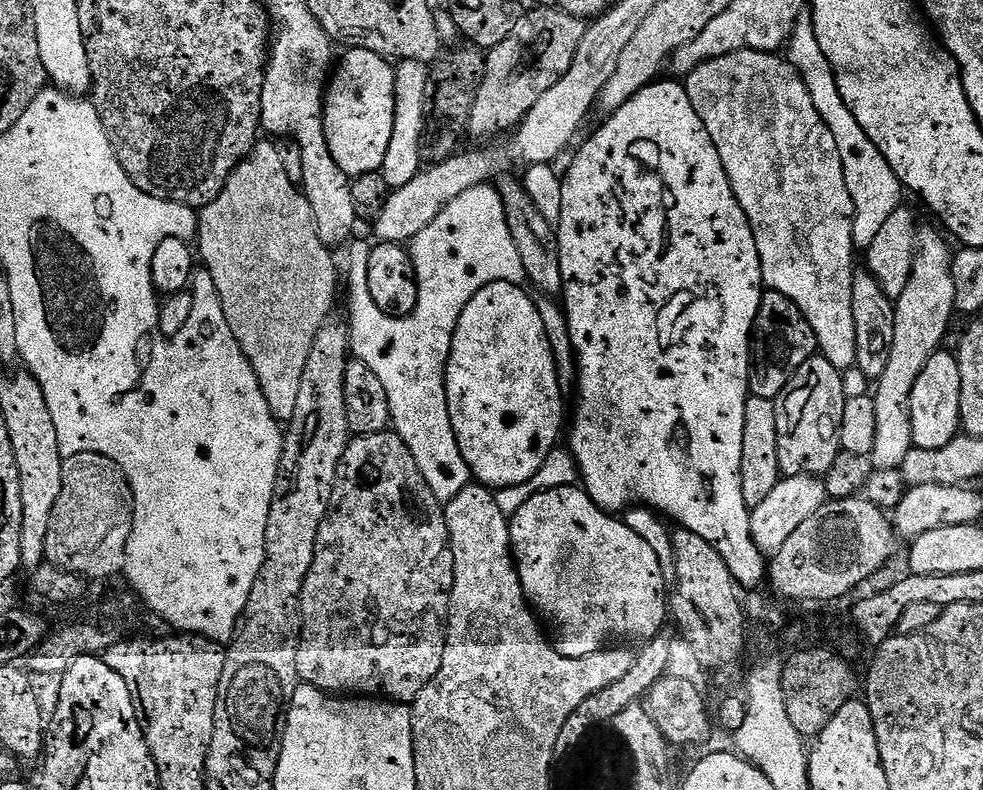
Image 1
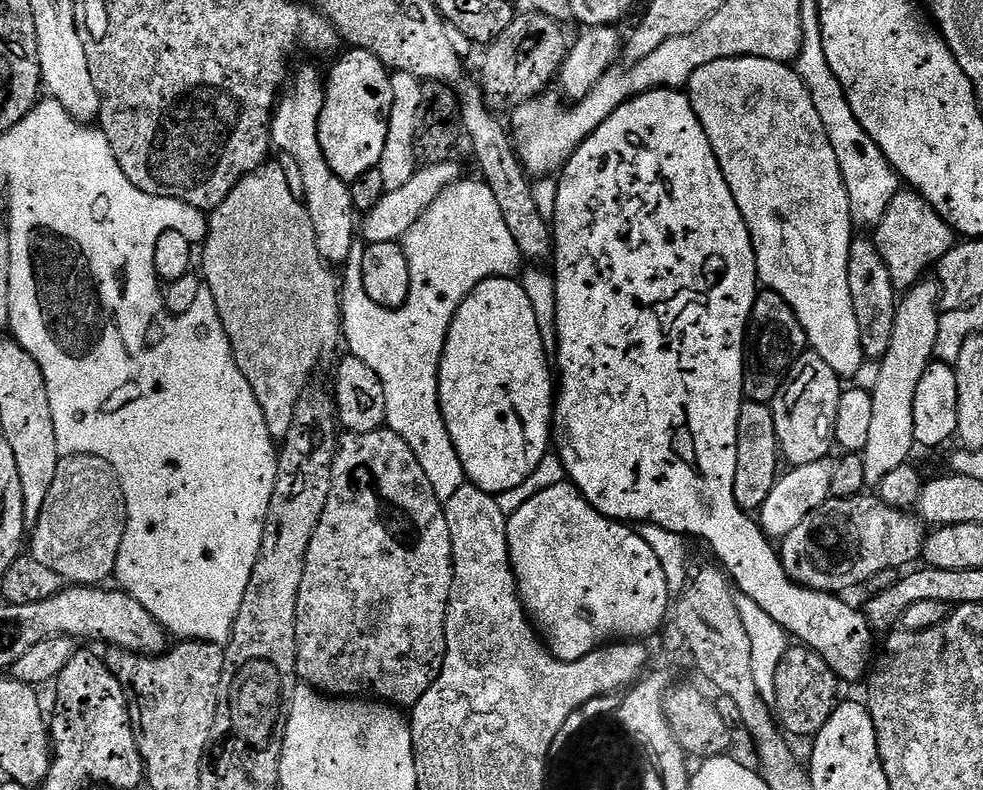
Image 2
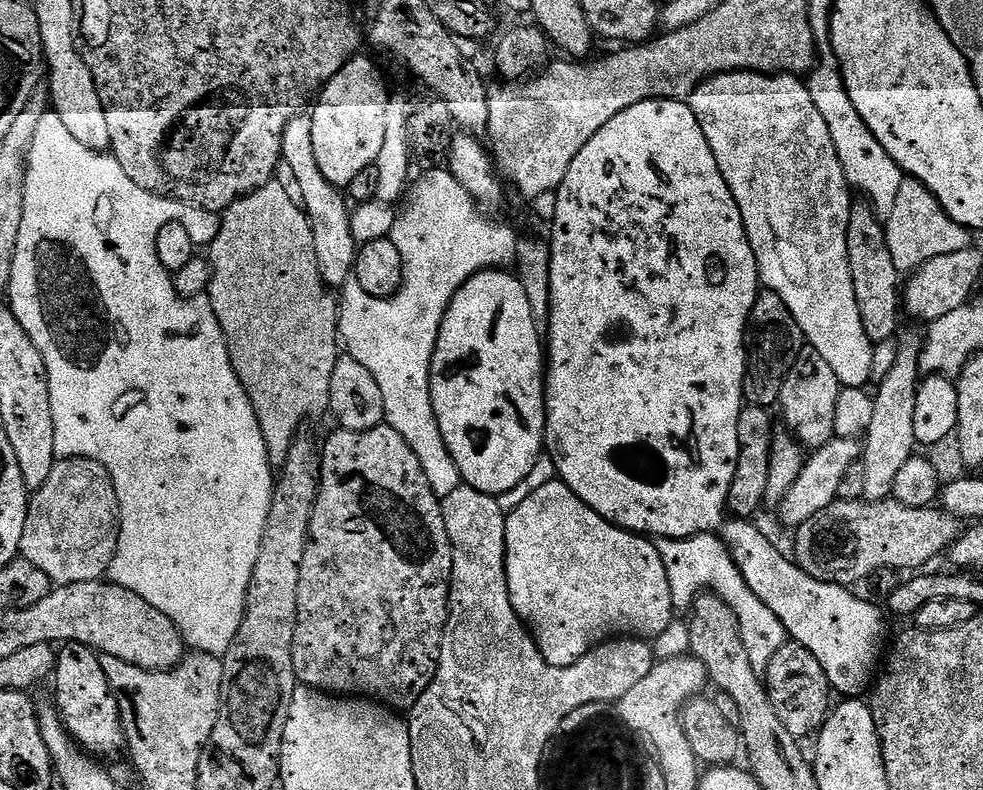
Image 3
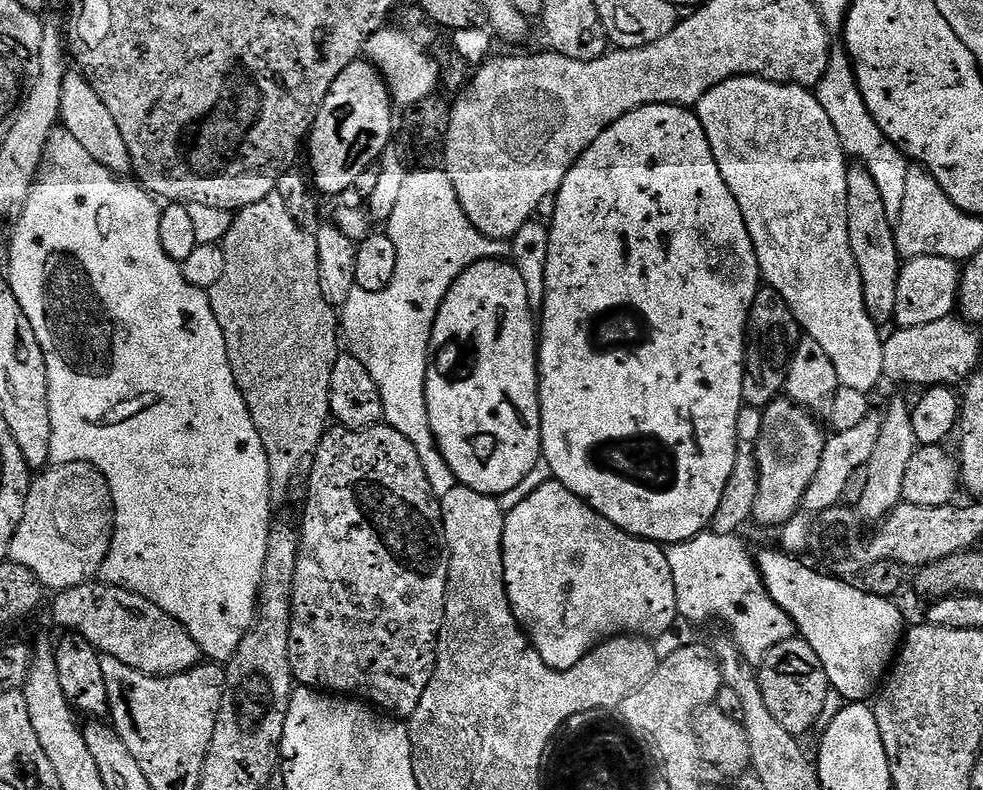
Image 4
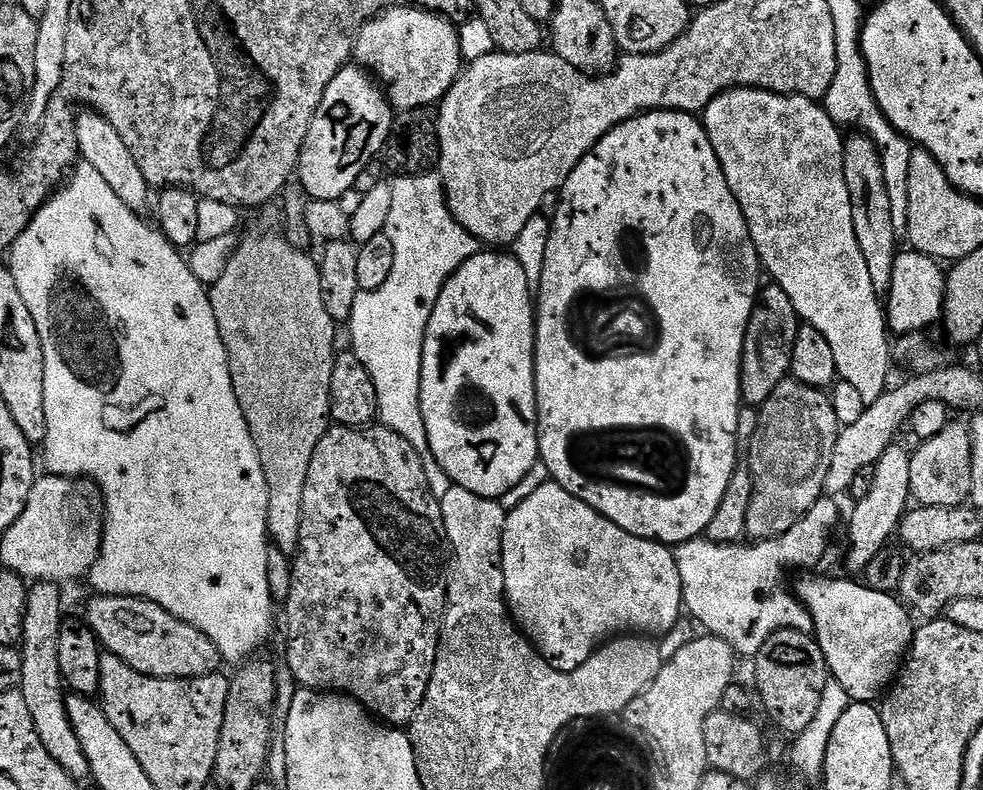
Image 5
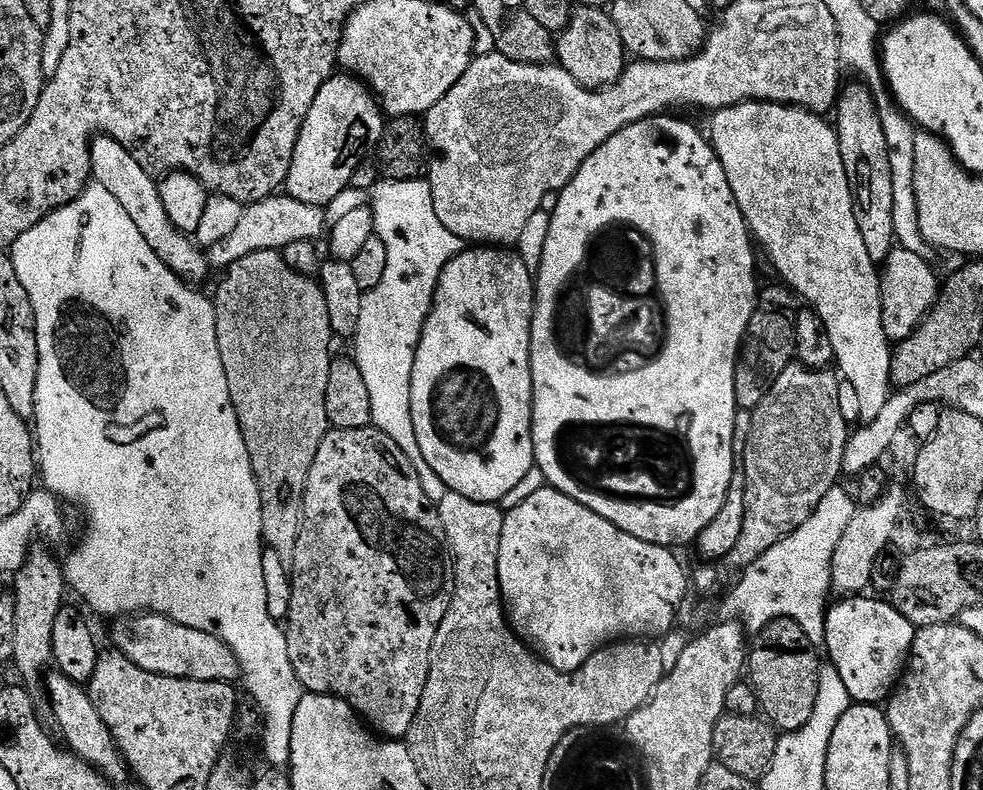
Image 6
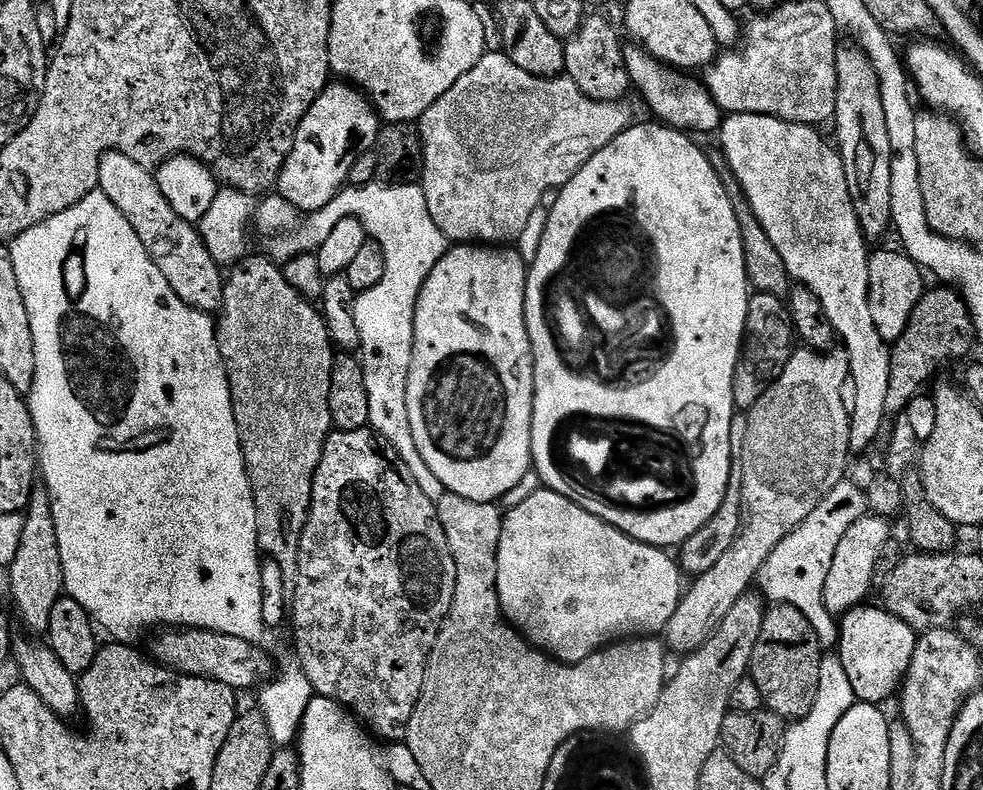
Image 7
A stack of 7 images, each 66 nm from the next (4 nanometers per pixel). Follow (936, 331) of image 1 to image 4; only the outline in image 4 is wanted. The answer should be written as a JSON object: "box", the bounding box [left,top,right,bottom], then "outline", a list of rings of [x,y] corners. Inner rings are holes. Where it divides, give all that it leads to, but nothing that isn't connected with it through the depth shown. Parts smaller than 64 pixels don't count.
{"box":[858,400,918,522],"outline":[[[896,400],[888,408],[888,413],[883,413],[878,434],[878,446],[874,446],[874,454],[870,454],[868,463],[868,479],[866,490],[862,493],[862,502],[858,505],[858,512],[864,520],[879,522],[893,512],[902,503],[902,478],[906,478],[906,470],[910,467],[910,458],[914,458],[918,445],[912,414],[909,405]]]}

